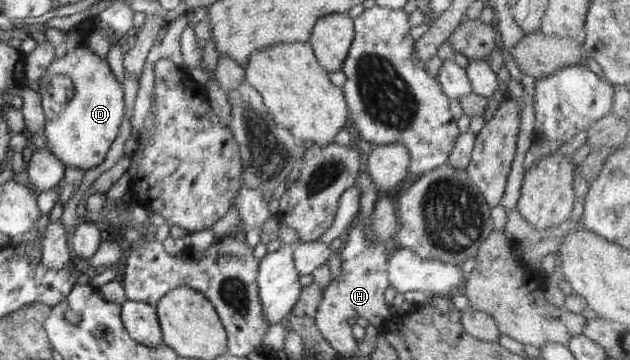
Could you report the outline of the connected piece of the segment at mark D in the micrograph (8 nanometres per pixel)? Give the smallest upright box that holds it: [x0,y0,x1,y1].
[39,41,124,171]

